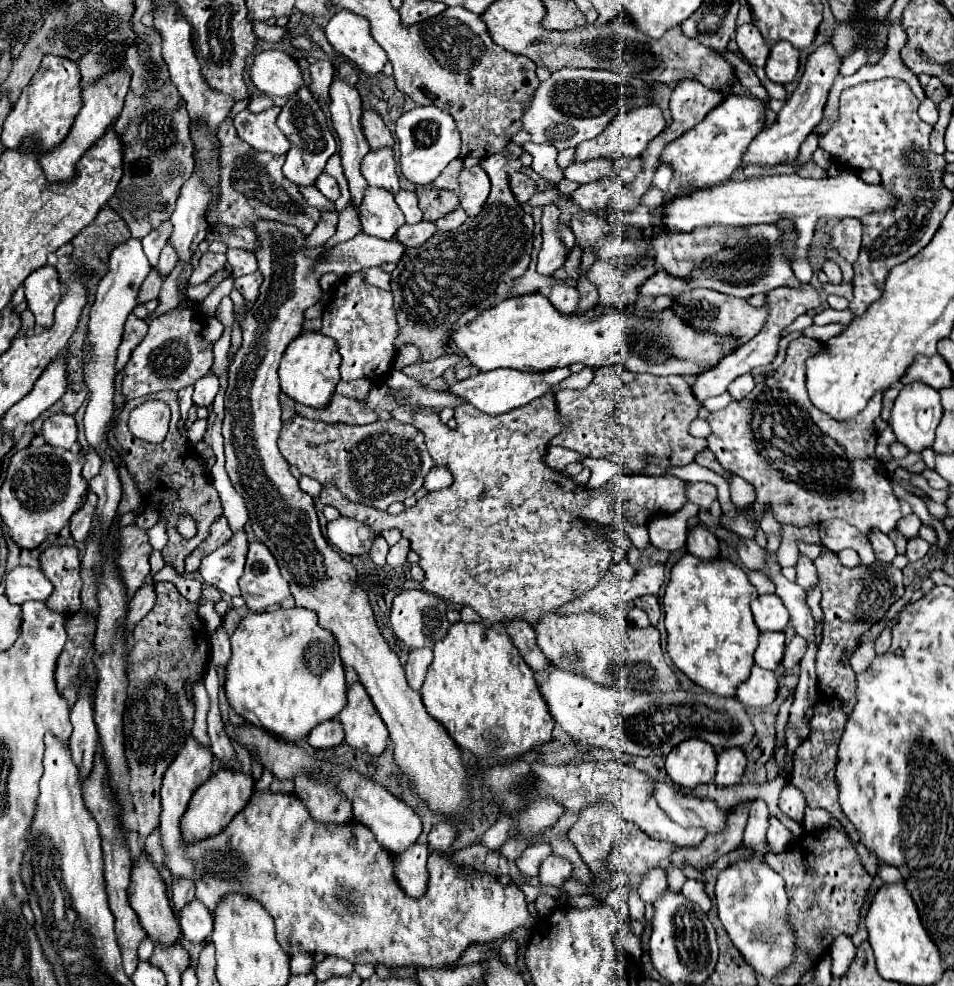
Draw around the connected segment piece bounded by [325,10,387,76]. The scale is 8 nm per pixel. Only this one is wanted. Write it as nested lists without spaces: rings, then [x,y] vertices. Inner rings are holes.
[[[339,10],[325,26],[325,36],[329,44],[361,72],[377,76],[383,70],[387,62],[385,50],[369,36],[369,24],[365,24],[361,16]]]

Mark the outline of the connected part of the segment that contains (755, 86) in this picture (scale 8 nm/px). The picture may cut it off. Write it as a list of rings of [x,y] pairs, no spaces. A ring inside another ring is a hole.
[[[725,50],[725,58],[729,58],[729,62],[733,64],[739,82],[741,82],[755,98],[761,98],[761,102],[763,102],[763,100],[767,102],[767,100],[769,100],[769,94],[767,94],[765,86],[761,84],[761,80],[757,78],[757,74],[753,72],[753,68],[747,66],[745,62],[741,62],[741,60],[739,60],[733,52],[729,52],[729,50]]]

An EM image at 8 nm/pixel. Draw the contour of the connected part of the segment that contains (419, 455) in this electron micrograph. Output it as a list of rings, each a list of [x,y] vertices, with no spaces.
[[[295,416],[293,422],[283,426],[281,430],[279,450],[291,466],[299,468],[303,476],[317,480],[321,486],[335,482],[335,488],[347,500],[373,506],[381,512],[387,510],[389,504],[405,502],[409,496],[413,496],[423,486],[427,472],[435,466],[431,454],[427,452],[421,432],[417,432],[413,424],[403,424],[395,420],[377,420],[365,426],[349,426],[349,424],[323,424],[305,420],[303,416]]]

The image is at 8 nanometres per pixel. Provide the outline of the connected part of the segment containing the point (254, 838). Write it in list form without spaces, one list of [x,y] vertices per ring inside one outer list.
[[[191,736],[189,740],[185,742],[185,748],[177,754],[177,758],[173,760],[173,764],[167,768],[165,776],[163,776],[163,786],[161,786],[161,816],[159,816],[159,834],[161,834],[161,848],[165,852],[165,866],[167,870],[171,872],[173,878],[185,878],[185,880],[193,880],[195,882],[195,898],[199,898],[211,914],[215,914],[217,910],[217,904],[221,902],[223,896],[227,894],[245,894],[253,900],[257,900],[275,920],[275,932],[277,932],[277,942],[281,944],[281,948],[285,948],[285,952],[289,956],[293,954],[299,954],[299,952],[321,952],[325,956],[337,956],[337,958],[345,958],[349,960],[351,964],[383,964],[387,968],[403,968],[403,966],[423,966],[423,968],[455,968],[455,964],[459,962],[461,954],[471,946],[471,944],[487,944],[491,940],[501,940],[505,938],[509,932],[513,932],[515,928],[519,926],[527,926],[531,928],[535,918],[529,914],[527,910],[527,902],[525,902],[525,896],[523,892],[519,890],[519,886],[515,884],[509,884],[509,886],[501,886],[497,882],[497,876],[493,874],[487,874],[487,872],[473,872],[471,874],[471,880],[467,876],[461,876],[461,866],[453,864],[447,856],[439,854],[439,852],[431,852],[429,854],[429,860],[427,860],[427,870],[429,870],[429,882],[427,882],[427,890],[421,898],[409,898],[401,886],[397,884],[397,878],[395,878],[395,856],[389,854],[387,850],[383,850],[373,832],[361,824],[357,824],[355,820],[351,822],[345,822],[345,824],[321,824],[317,820],[313,820],[313,816],[309,814],[309,810],[305,810],[305,804],[295,796],[295,794],[273,794],[273,792],[263,792],[259,796],[259,792],[255,792],[249,800],[249,804],[241,810],[241,814],[237,814],[231,824],[225,828],[225,836],[213,836],[213,842],[207,838],[207,840],[201,840],[201,842],[191,842],[187,844],[181,836],[181,818],[187,810],[187,804],[193,796],[193,792],[211,776],[211,764],[213,764],[213,754],[207,750],[207,748],[201,748]]]

